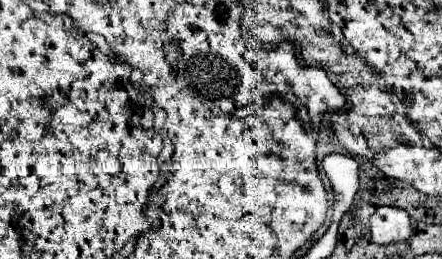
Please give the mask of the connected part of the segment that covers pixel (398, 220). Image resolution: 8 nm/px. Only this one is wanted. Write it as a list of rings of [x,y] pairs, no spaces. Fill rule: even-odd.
[[[379,207],[371,217],[371,237],[375,243],[397,243],[409,239],[413,233],[405,209]]]

